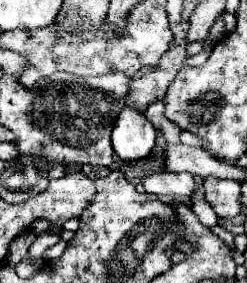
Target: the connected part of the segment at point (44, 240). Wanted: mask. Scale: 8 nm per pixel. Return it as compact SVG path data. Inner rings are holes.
M44 232L44 234L40 234L40 236L34 240L34 244L30 246L28 256L30 256L30 258L40 258L40 256L42 256L50 246L54 246L58 240L60 240L60 236L52 234L52 232Z

